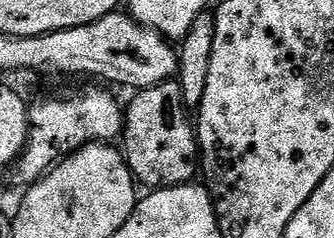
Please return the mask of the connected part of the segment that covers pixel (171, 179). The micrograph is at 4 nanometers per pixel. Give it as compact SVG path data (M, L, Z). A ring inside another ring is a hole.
M176 79L167 80L154 88L134 91L132 96L133 101L123 112L123 155L134 177L149 190L190 183L199 172L199 149L195 124L185 106L180 84Z

